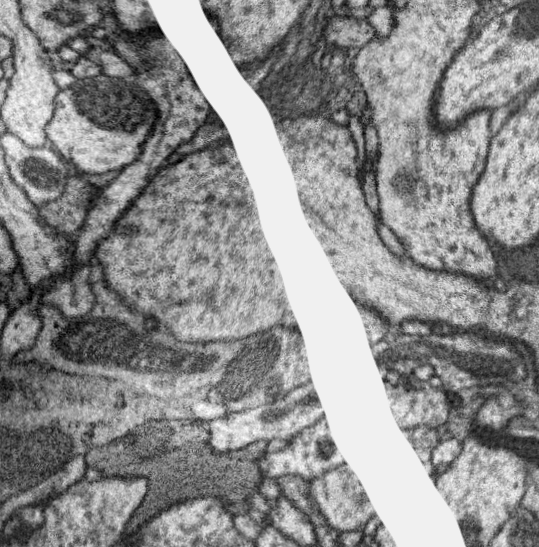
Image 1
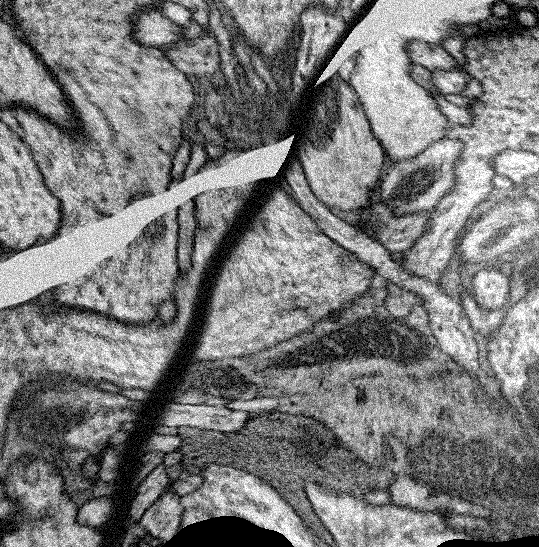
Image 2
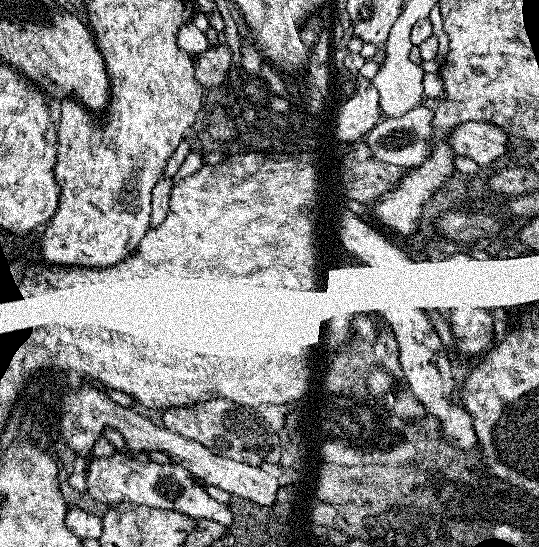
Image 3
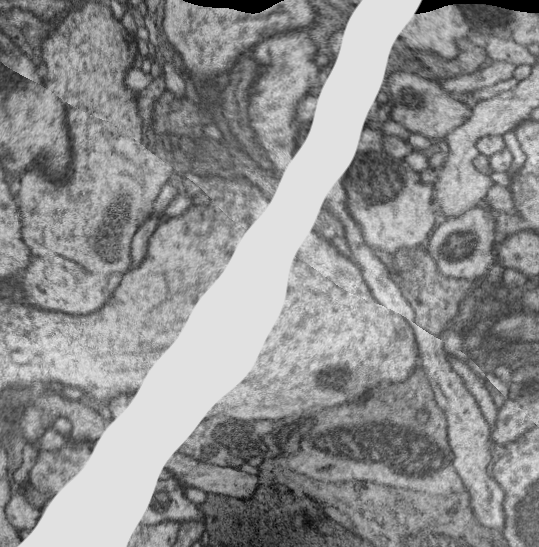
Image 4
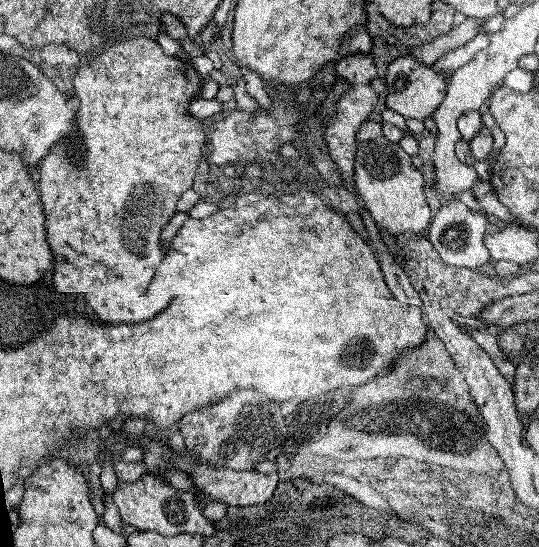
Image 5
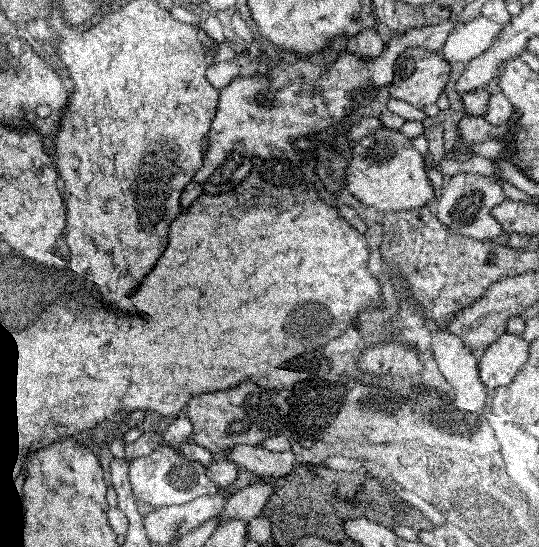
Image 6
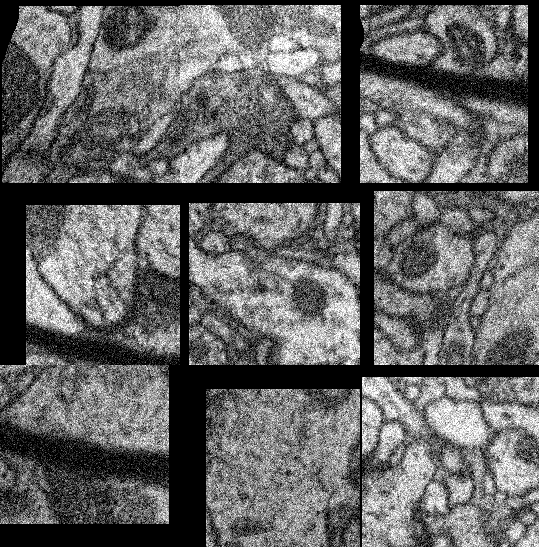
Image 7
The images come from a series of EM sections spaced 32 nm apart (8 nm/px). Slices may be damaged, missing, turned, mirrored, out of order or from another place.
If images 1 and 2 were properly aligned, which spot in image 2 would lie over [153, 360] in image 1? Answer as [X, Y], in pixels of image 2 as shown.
[329, 348]

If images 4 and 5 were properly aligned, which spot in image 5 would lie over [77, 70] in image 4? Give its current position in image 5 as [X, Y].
[116, 104]

